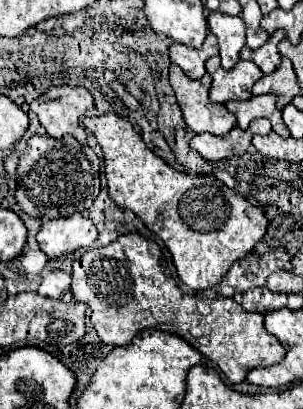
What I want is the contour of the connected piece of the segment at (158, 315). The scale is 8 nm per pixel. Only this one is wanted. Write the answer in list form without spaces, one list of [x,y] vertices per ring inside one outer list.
[[[124,234],[104,248],[88,250],[74,262],[70,290],[74,300],[88,306],[88,316],[104,344],[126,346],[144,328],[164,330],[200,350],[232,384],[244,382],[250,370],[272,366],[286,356],[278,338],[266,332],[262,314],[246,312],[232,298],[208,300],[184,294],[174,278],[166,278],[160,246],[140,234]]]

